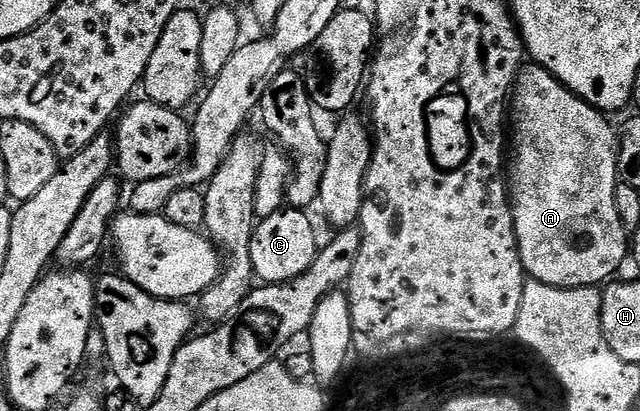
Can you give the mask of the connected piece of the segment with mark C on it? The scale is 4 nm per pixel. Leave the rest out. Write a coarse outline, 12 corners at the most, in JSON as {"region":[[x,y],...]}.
{"region":[[283,207],[252,230],[257,282],[298,279],[318,252],[303,209]]}

